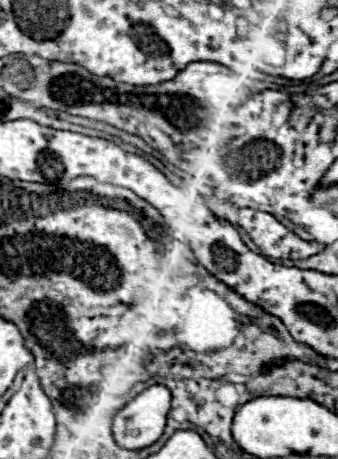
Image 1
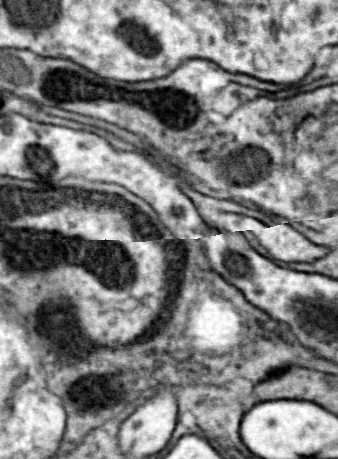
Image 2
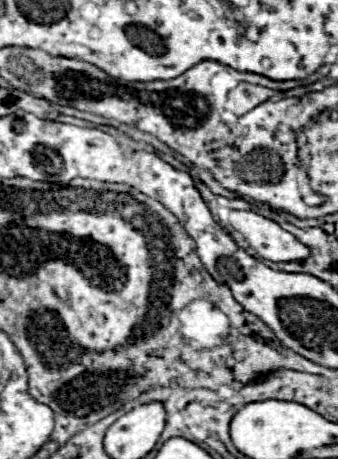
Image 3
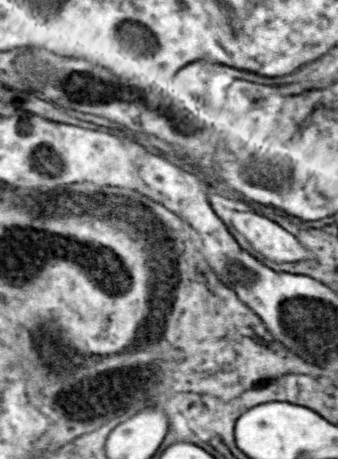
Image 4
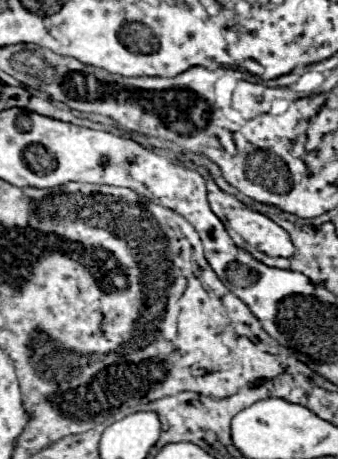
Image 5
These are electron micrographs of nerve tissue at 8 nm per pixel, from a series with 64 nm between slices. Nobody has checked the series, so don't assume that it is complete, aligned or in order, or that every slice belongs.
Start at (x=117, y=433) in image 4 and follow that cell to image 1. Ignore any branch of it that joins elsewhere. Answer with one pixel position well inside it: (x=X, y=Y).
(x=139, y=426)

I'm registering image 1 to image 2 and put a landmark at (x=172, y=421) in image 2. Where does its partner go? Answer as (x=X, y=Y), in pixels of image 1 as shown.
(x=164, y=417)

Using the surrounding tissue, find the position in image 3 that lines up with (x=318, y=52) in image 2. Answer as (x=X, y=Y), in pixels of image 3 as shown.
(x=328, y=51)

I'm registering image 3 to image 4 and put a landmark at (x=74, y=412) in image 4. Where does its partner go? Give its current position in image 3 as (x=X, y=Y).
(x=70, y=409)

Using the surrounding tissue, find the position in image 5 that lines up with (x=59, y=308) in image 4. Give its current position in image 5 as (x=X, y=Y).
(x=55, y=305)

